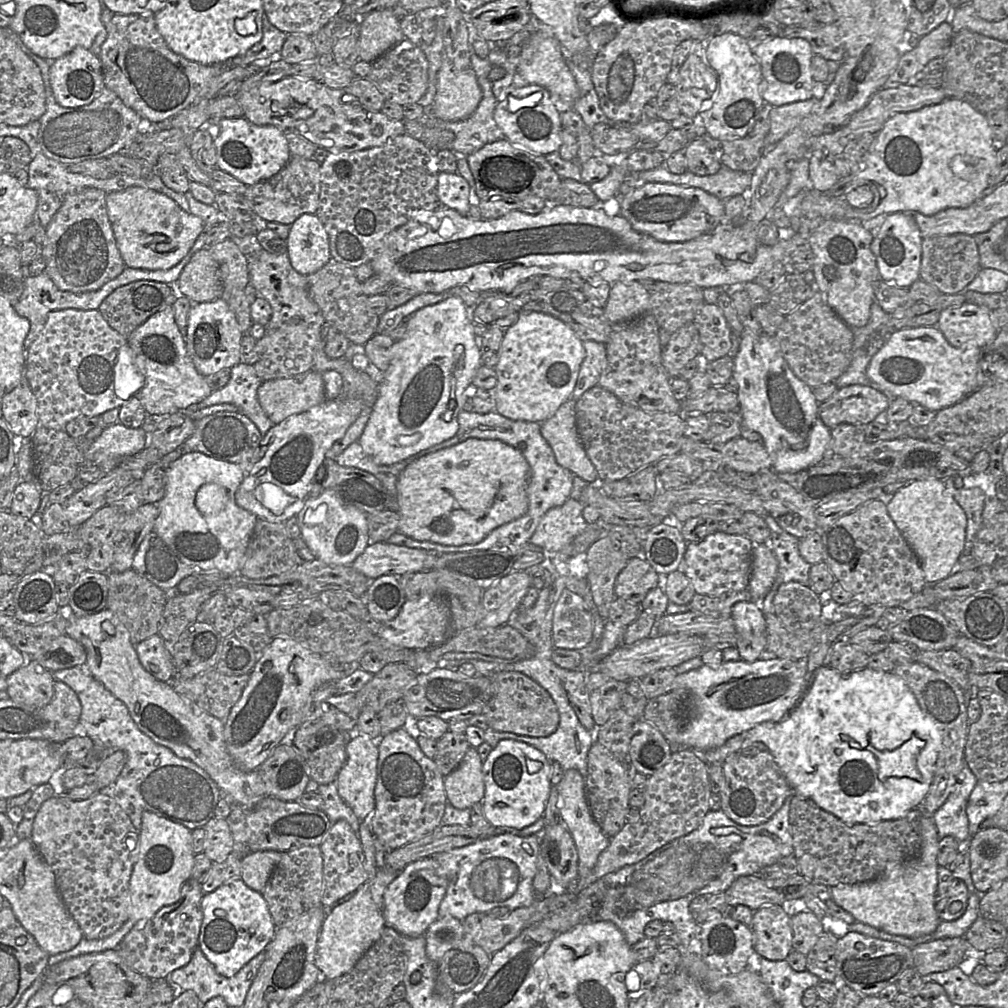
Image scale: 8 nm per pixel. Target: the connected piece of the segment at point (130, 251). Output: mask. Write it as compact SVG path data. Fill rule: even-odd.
M128 187L106 193L106 207L119 253L128 268L167 270L177 265L193 247L204 231L204 222L198 216L185 211L168 196L143 187Z

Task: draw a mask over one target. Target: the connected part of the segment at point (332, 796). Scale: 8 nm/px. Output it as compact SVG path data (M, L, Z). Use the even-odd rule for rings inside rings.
M310 779L306 785L306 789L308 792L317 792L320 794L323 799L322 810L327 814L332 824L340 819L346 820L358 835L361 821L339 796L336 780L328 784L319 785Z

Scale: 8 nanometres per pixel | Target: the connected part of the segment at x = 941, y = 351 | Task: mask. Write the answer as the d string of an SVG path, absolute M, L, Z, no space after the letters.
M921 326L921 327L909 327L892 333L884 342L882 347L877 351L877 353L872 357L869 366L867 368L867 377L871 381L874 387L880 387L887 394L892 397L901 397L907 399L912 404L921 404L922 406L938 412L944 408L955 405L962 399L972 394L978 389L978 367L979 362L982 358L982 350L979 347L967 347L967 348L955 348L949 344L943 333L936 326Z

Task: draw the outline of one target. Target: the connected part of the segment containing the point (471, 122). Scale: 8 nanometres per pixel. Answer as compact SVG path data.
M472 53L471 66L475 71L477 82L481 87L482 99L475 111L469 117L460 121L444 121L435 117L431 113L431 111L427 109L423 117L414 121L418 121L419 123L422 123L424 126L427 127L438 127L440 129L450 130L455 134L455 139L451 144L450 150L452 150L458 157L457 173L467 180L474 195L474 179L468 165L467 156L479 150L488 143L504 139L505 136L503 131L498 127L497 123L494 120L494 110L497 99L492 91L493 82L488 79L488 73L492 69L493 65L488 60L488 58L481 58L475 53Z

